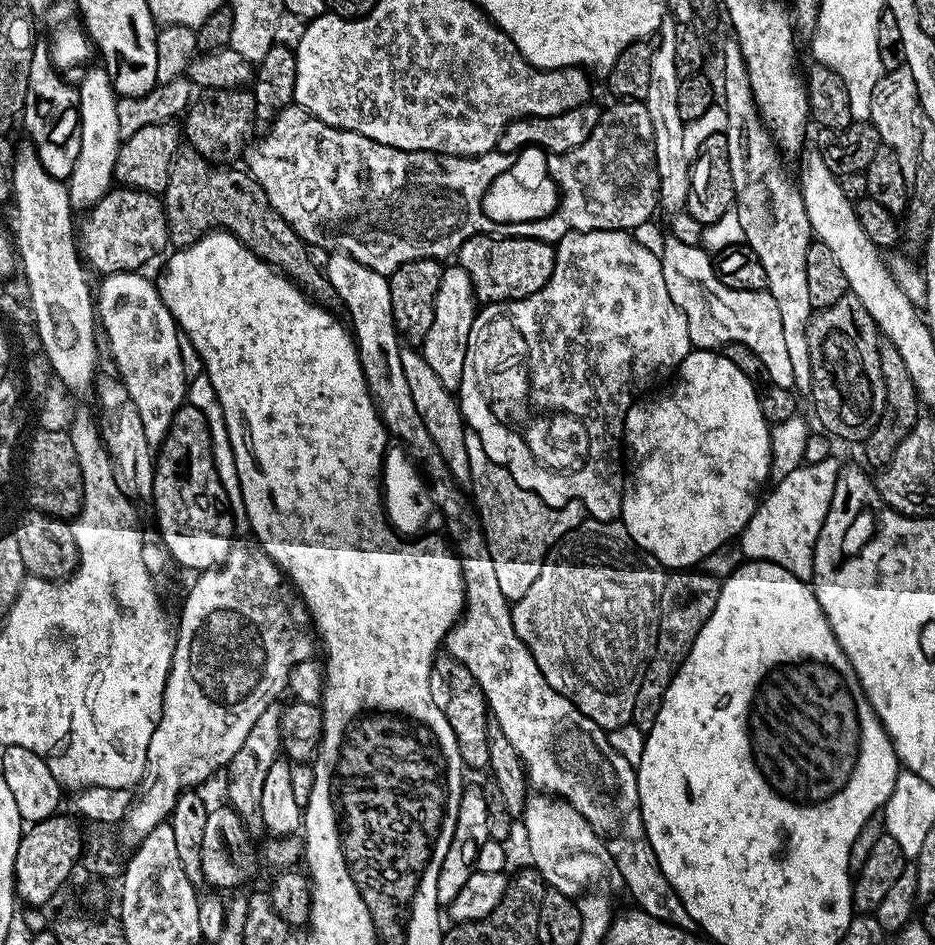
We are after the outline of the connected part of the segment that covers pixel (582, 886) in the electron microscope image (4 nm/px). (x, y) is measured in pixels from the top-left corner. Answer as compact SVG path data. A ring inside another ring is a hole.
M532 794L529 795L524 814L524 836L528 839L528 852L532 855L530 860L531 867L542 874L545 885L553 892L561 892L567 896L576 898L589 891L593 887L595 880L600 880L604 876L604 871L610 868L608 851L604 843L600 841L600 836L592 829L590 822L574 810L566 801L559 799L551 794Z

